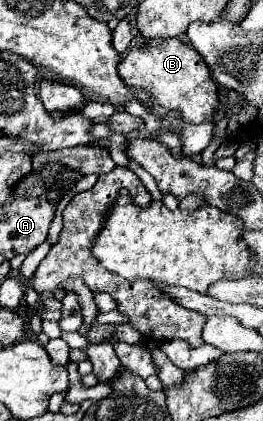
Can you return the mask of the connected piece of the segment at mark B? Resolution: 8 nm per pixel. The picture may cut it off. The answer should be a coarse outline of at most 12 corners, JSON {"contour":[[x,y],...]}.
{"contour":[[177,38],[147,40],[119,64],[157,118],[213,120],[217,84]]}

